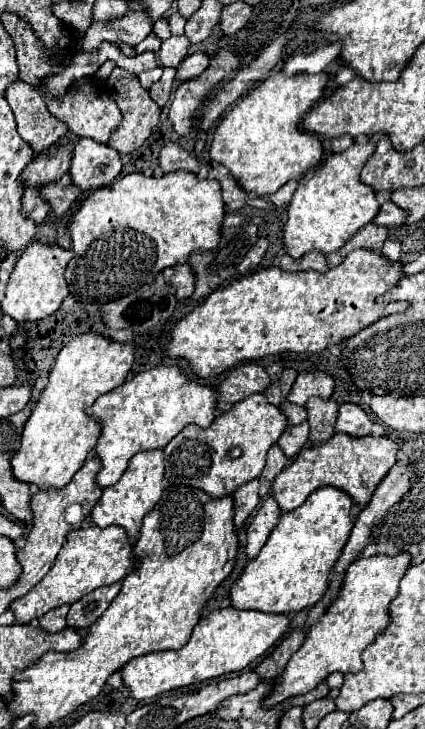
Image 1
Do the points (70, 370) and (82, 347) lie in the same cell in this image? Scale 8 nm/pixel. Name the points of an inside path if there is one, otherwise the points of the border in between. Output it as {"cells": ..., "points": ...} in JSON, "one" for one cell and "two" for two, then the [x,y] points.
{"cells":"one","points":[[70,368]]}

